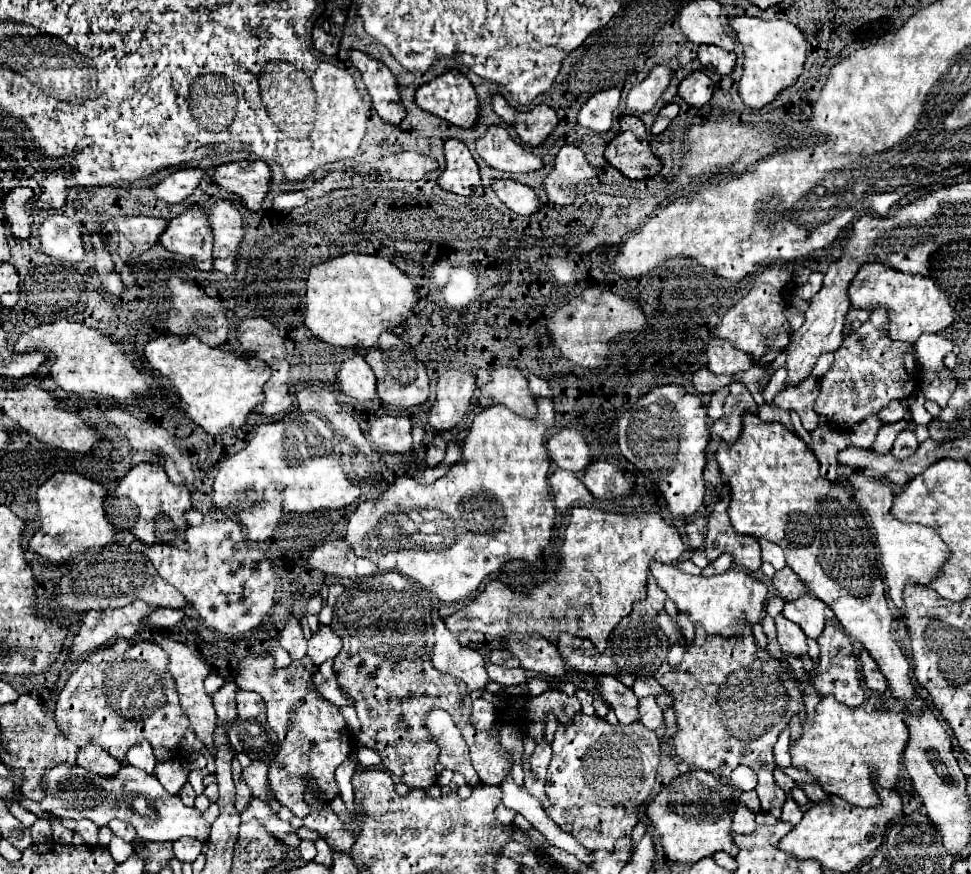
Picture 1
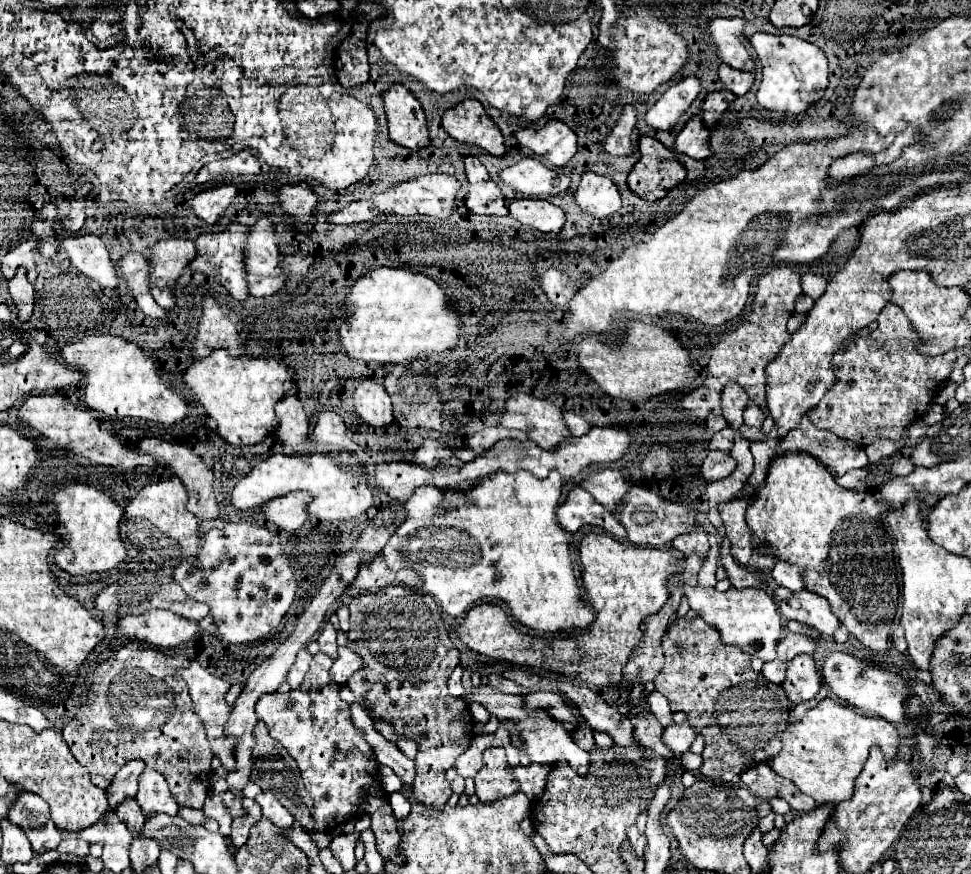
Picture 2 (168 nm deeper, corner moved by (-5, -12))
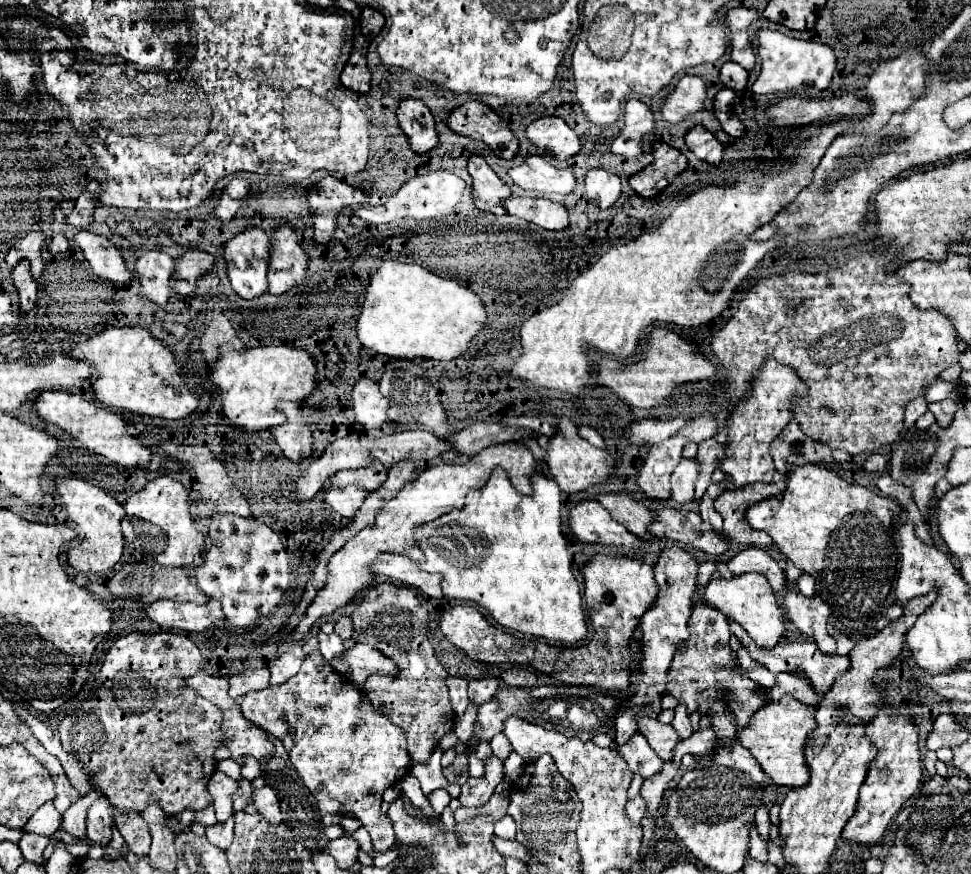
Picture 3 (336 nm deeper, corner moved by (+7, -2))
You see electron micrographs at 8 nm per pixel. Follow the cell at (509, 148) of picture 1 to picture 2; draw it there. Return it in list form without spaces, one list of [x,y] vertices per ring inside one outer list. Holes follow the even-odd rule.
[[[520,156],[516,164],[502,168],[500,180],[528,196],[560,194],[566,192],[570,186],[570,178],[566,174],[552,170],[530,156]]]

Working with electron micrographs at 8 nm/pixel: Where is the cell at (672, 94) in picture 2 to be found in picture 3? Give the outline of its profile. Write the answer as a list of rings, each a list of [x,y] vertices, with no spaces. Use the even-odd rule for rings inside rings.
[[[684,76],[676,90],[664,100],[662,104],[662,118],[678,124],[686,116],[696,114],[704,110],[704,100],[706,100],[706,82],[698,76]]]

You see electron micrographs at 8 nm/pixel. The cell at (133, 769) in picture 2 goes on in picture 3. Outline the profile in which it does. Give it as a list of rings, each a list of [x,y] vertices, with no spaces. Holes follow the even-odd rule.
[[[94,796],[80,798],[62,816],[62,830],[66,834],[70,834],[72,838],[84,838],[86,836],[86,808],[90,808],[90,800],[94,800]]]

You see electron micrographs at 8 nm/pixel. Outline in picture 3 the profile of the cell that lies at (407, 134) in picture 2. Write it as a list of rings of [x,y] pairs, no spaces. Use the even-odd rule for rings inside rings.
[[[402,100],[398,104],[398,122],[416,154],[426,154],[438,146],[434,116],[422,100]]]

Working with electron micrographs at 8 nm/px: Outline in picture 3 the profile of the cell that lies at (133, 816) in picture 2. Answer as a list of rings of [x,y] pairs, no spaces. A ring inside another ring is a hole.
[[[120,810],[118,812],[118,824],[122,824],[122,836],[128,844],[128,850],[136,856],[148,856],[150,852],[150,844],[152,844],[152,836],[150,836],[150,828],[144,822],[144,818],[136,812],[132,814],[124,814]]]

